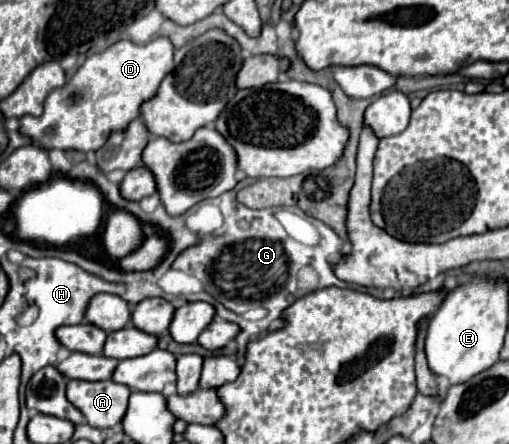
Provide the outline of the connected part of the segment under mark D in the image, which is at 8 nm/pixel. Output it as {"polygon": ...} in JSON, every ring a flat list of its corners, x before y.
{"polygon":[[160,36,154,38,146,44,134,44,130,40,120,40,112,46,108,46,104,52,92,54,80,68,78,72,72,76,70,82,66,82,62,88,54,90,46,102,44,102,44,112,42,116,22,116,20,118,20,128,18,132,22,136,32,138,32,144,44,148,44,150,78,150,78,152,90,152,90,150,98,150,104,146,108,134,112,130,126,130,126,126,140,116,140,104,144,100,150,100,162,78,174,68,172,64,172,54,174,54,174,46,168,38]]}

